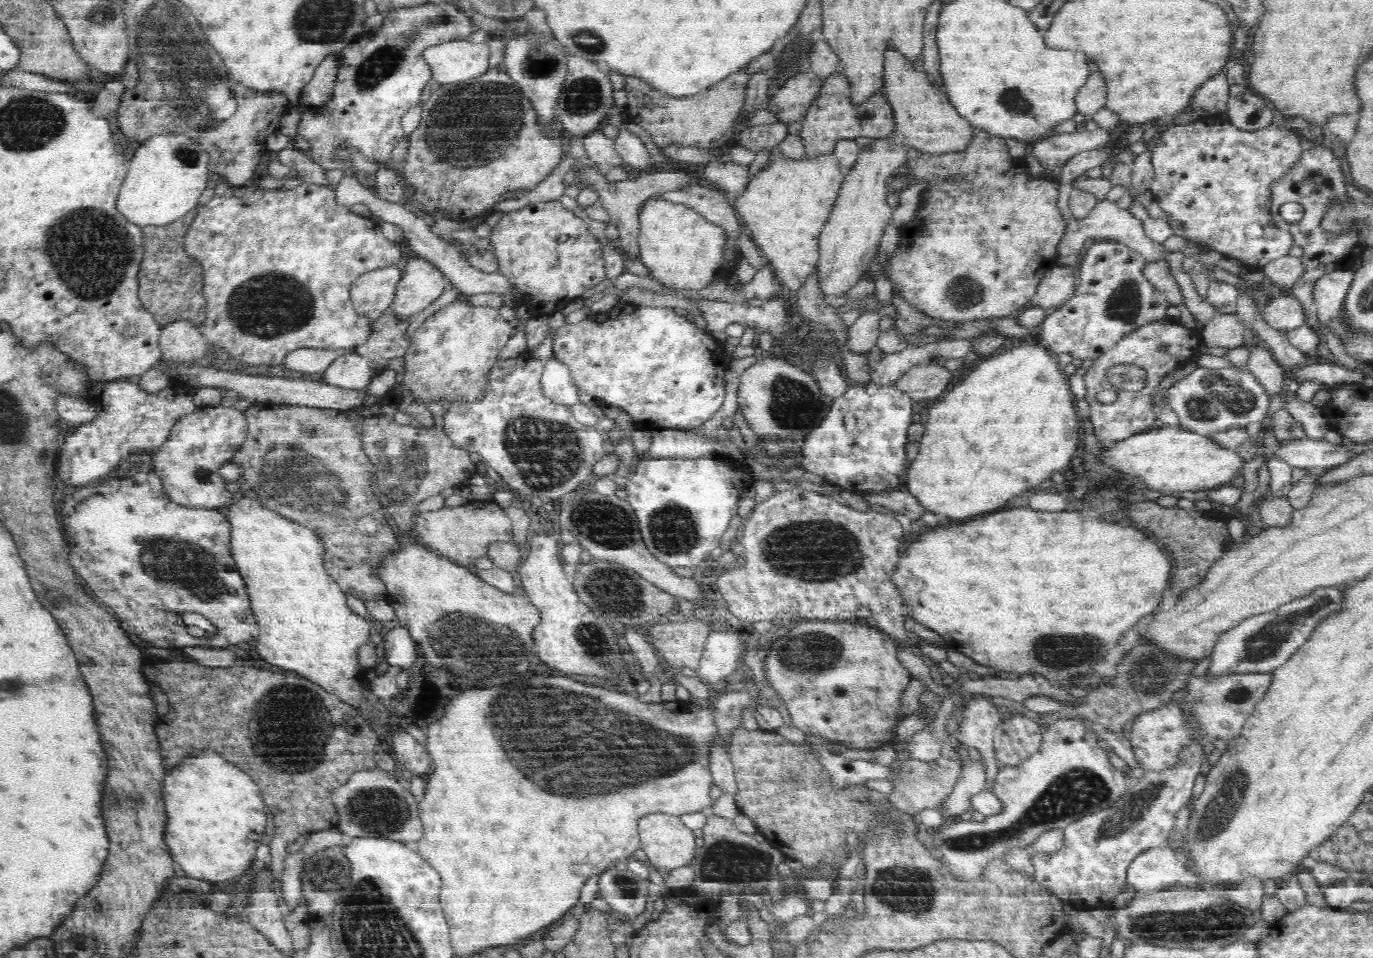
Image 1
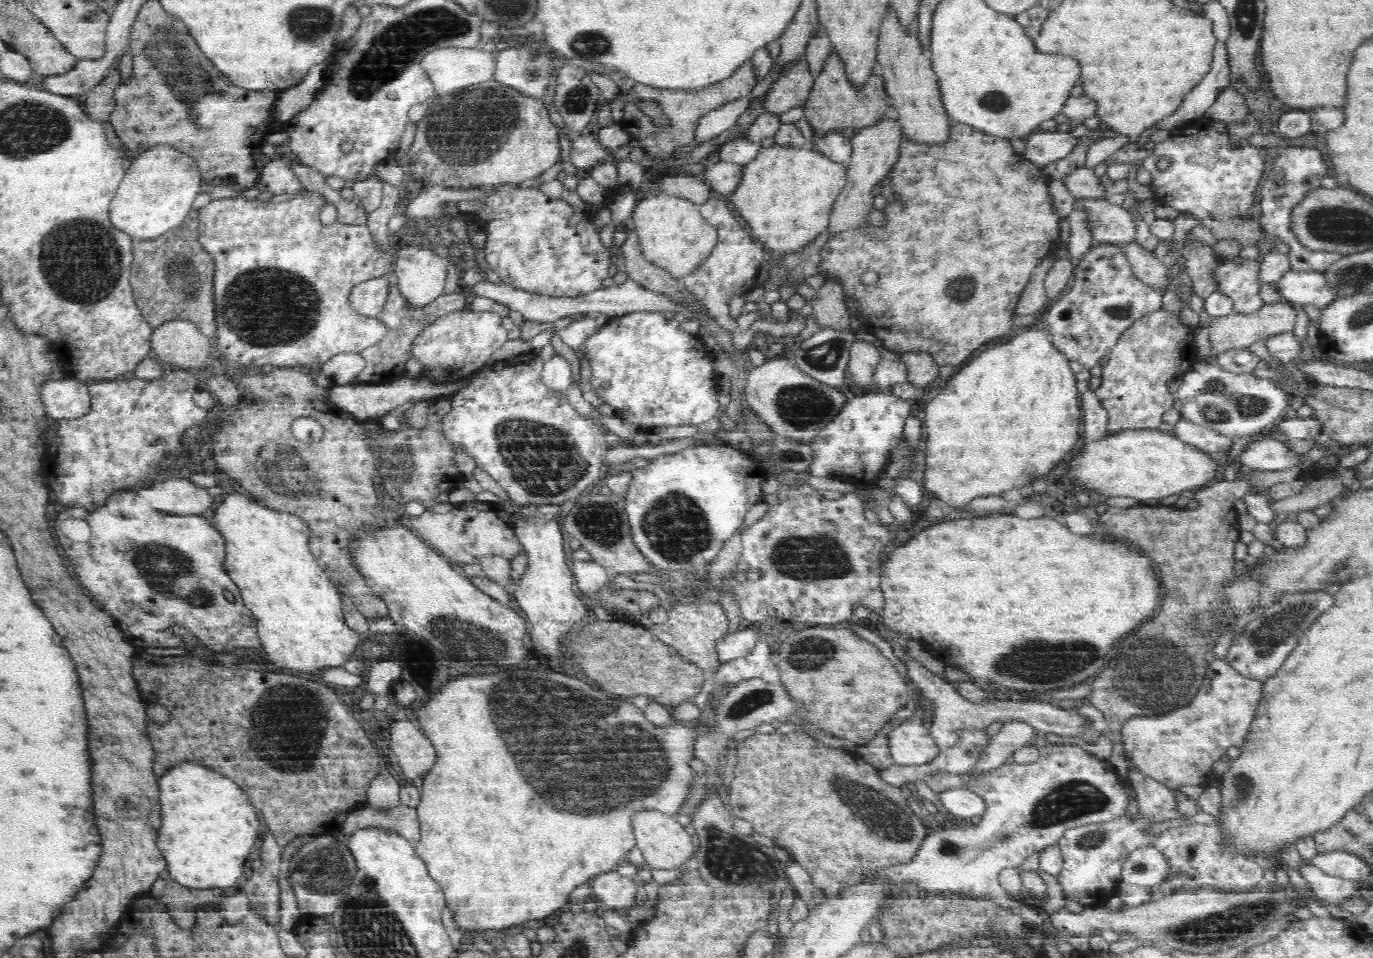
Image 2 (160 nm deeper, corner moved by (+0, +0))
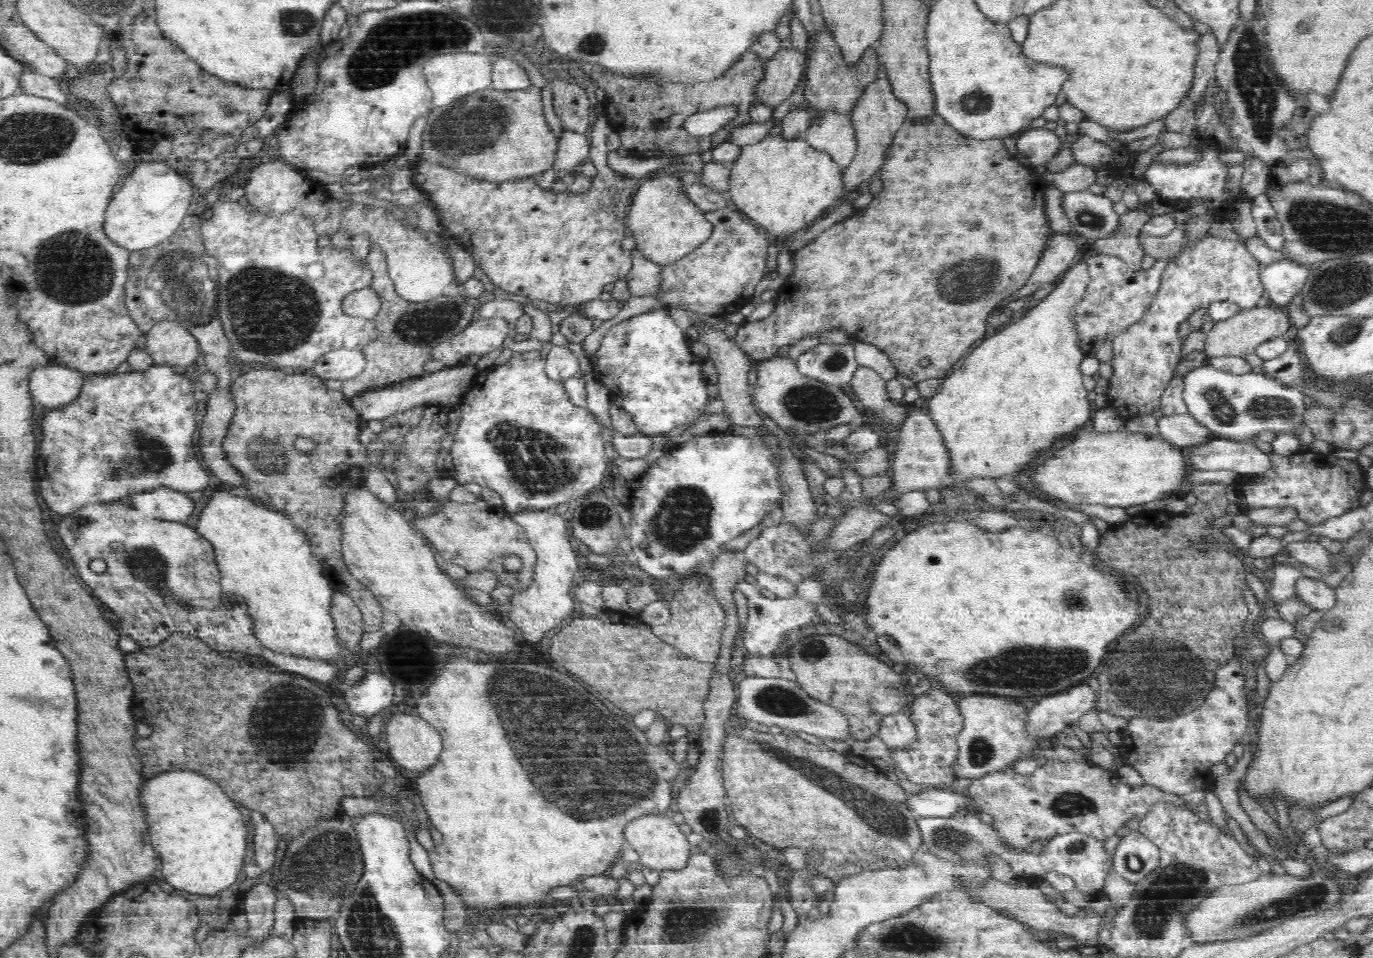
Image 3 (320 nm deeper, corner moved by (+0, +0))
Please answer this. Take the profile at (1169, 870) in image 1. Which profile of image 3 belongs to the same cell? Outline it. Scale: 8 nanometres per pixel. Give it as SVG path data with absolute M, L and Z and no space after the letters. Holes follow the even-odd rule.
M1136 831L1121 839L1115 850L1114 861L1113 870L1118 876L1137 883L1140 879L1145 879L1148 873L1158 868L1161 863L1161 856L1159 855L1159 848L1149 838Z

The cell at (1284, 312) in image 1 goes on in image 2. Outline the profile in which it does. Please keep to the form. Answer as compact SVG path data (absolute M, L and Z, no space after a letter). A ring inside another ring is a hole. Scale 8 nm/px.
M1286 300L1275 304L1266 303L1259 312L1252 315L1236 314L1214 317L1209 328L1209 341L1213 352L1216 354L1232 350L1234 348L1249 347L1264 336L1271 337L1283 332L1292 332L1296 328L1297 313L1295 306Z

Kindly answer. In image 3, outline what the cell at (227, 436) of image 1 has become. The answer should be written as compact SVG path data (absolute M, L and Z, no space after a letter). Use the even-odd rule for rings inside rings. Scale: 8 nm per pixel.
M169 486L132 494L130 502L134 510L162 520L186 521L196 510L196 500L188 496L188 491L174 490Z

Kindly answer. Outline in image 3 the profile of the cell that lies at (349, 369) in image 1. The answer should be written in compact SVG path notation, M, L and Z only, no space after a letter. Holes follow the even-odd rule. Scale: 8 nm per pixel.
M340 349L329 352L315 364L312 374L323 380L348 380L364 372L366 359L359 350Z

